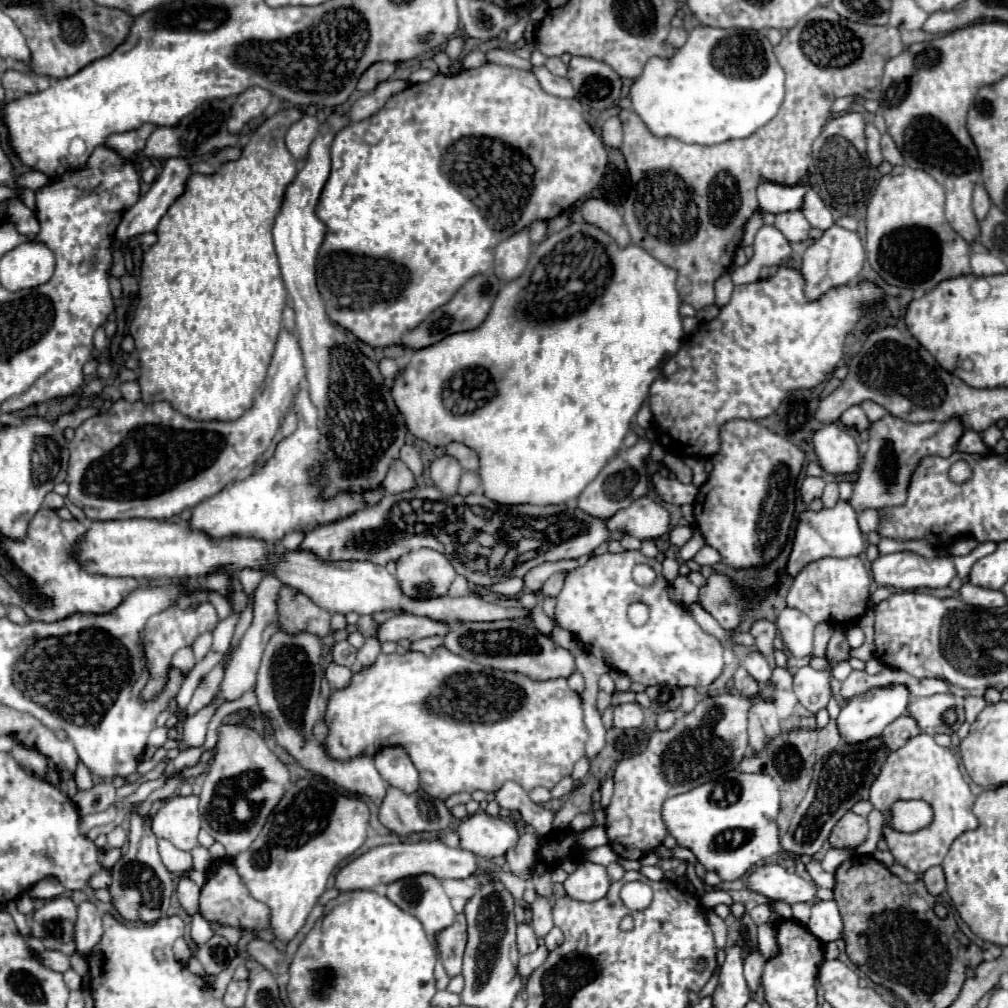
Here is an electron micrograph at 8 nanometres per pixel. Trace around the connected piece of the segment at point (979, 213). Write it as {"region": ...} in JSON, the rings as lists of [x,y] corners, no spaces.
{"region":[[[978,184],[978,186],[974,188],[974,216],[976,216],[978,222],[984,220],[984,216],[986,216],[988,210],[990,210],[990,206],[992,206],[992,202],[990,202],[990,198],[988,198],[988,194],[986,194],[986,190],[984,190],[984,186]]]}

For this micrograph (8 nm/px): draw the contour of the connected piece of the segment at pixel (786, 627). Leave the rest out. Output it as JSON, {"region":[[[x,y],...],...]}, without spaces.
{"region":[[[784,608],[776,620],[780,636],[796,658],[812,656],[812,642],[814,642],[814,622],[794,608]]]}

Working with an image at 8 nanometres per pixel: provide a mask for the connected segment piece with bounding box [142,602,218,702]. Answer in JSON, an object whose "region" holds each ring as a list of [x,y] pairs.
{"region":[[[200,602],[196,608],[186,608],[180,610],[180,606],[170,606],[164,612],[154,614],[146,628],[144,628],[144,638],[142,638],[142,646],[144,646],[144,656],[146,656],[146,666],[150,670],[150,680],[142,690],[142,702],[150,702],[156,700],[162,690],[166,688],[166,674],[172,668],[172,656],[176,654],[176,650],[192,646],[192,642],[202,634],[202,632],[214,632],[218,624],[218,614],[216,608],[210,602]]]}

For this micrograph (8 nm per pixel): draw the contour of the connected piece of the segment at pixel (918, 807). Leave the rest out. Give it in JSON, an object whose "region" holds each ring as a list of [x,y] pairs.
{"region":[[[896,800],[890,806],[890,818],[886,820],[888,828],[894,828],[896,832],[918,832],[922,828],[928,828],[934,820],[934,810],[924,800]]]}

